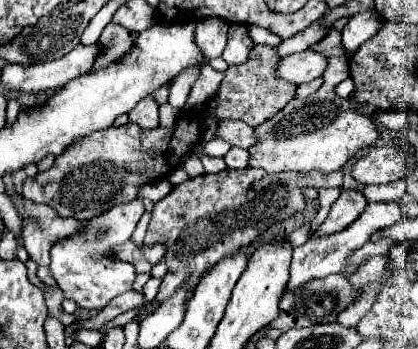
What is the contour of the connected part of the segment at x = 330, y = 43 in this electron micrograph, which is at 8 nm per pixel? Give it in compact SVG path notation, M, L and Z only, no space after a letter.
M332 29L332 31L330 31L320 43L316 43L312 49L318 51L318 53L322 53L322 55L326 55L326 57L340 57L340 55L346 55L346 57L348 57L348 53L346 53L344 47L342 47L341 32L336 31L336 29Z

